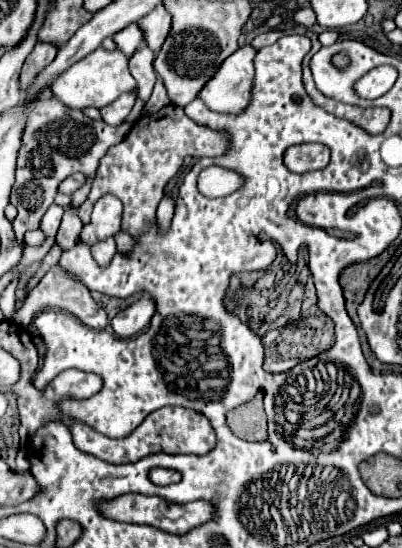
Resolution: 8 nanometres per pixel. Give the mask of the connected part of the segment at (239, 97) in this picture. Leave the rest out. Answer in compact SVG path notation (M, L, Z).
M251 45L239 47L201 89L199 97L211 111L239 115L247 109L247 103L251 103L255 53L257 51Z

